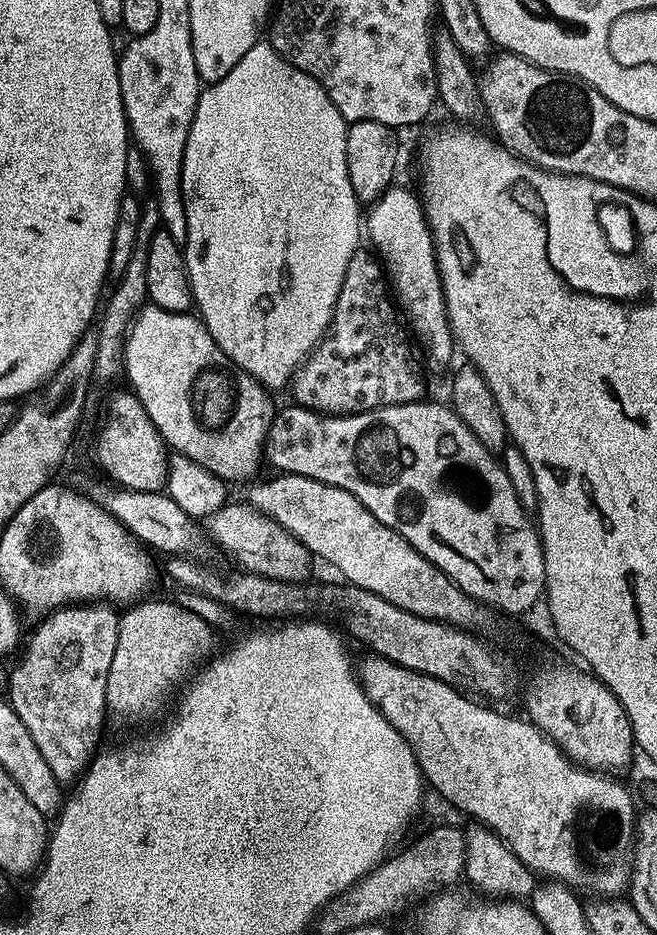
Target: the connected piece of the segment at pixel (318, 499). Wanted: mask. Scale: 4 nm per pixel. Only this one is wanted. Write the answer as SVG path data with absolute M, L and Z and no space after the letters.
M276 474L273 477L266 484L255 485L257 488L250 497L252 507L274 517L288 532L299 537L315 557L321 556L326 563L333 564L347 583L370 590L370 594L378 594L378 598L386 598L386 602L410 614L439 620L441 624L455 626L464 618L470 618L470 614L464 612L472 608L468 606L467 593L438 570L438 566L418 554L402 534L358 509L344 490L305 476Z

